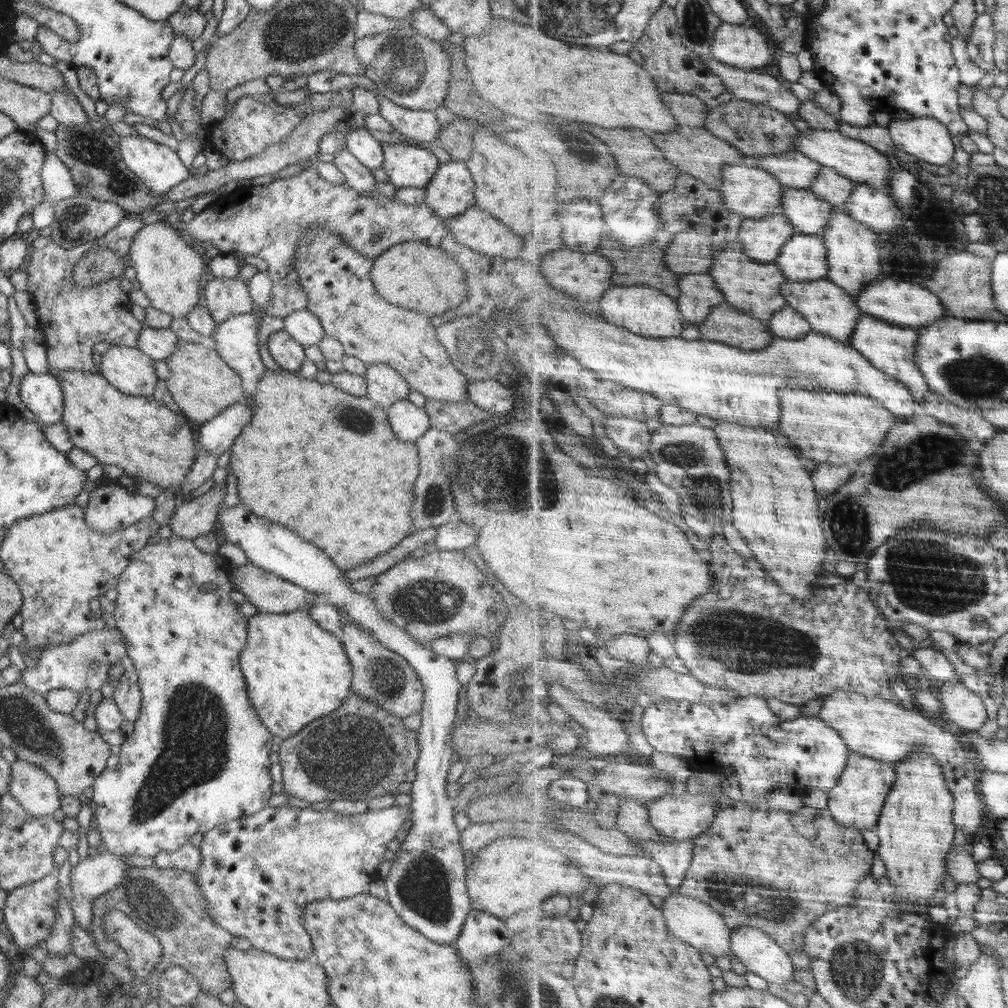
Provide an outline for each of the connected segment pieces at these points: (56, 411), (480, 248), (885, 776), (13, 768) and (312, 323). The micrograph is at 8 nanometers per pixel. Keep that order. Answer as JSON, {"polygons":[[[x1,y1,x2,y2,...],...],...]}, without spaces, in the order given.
{"polygons":[[[48,372,28,373,22,378,20,397,42,426,60,423,64,414,64,392,59,380]],[[476,206,454,218,442,219,458,243,476,252,505,259,518,259,522,253,525,237,514,233,492,214]],[[853,752,838,786,829,791,829,809,836,820,848,828,859,828,863,832,876,829,896,782,898,782,896,766,886,764,872,756]],[[16,759,10,764,8,792,32,816,53,815,60,808,56,781,32,762]],[[310,309,292,312,283,321,283,329,303,347,317,345,326,335,320,319]]]}

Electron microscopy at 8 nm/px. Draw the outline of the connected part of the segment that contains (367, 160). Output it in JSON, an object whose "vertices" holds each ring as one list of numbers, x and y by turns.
{"vertices":[[364,127,348,130,346,148,366,168,378,169,383,166,384,153,381,142,376,140]]}

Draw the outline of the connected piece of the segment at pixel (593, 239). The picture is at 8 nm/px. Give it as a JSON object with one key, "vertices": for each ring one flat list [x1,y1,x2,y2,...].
{"vertices":[[576,200,562,212,566,226,564,238,570,248,583,253,594,253,607,237,608,227,600,200]]}

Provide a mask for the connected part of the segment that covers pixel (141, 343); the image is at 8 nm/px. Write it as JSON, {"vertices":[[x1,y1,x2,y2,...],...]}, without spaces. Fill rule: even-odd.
{"vertices":[[144,326,138,334,136,347,144,354,156,361,166,361,178,350,179,338,172,332,172,329,156,329]]}

